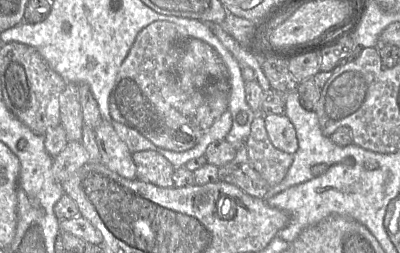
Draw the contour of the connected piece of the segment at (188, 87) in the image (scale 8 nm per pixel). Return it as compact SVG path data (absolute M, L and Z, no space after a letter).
M155 21L143 28L138 33L127 57L125 58L119 69L109 97L109 110L111 118L113 120L127 126L132 130L137 131L140 135L148 139L154 145L173 152L184 152L195 147L200 142L202 137L206 134L206 132L210 129L210 127L214 124L214 122L228 110L229 103L229 84L227 83L227 81L210 81L207 75L196 75L190 68L183 68L183 50L189 38L192 37L190 37L185 29L167 21Z

